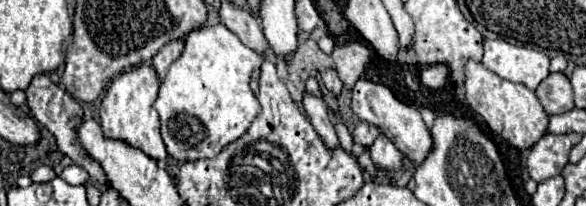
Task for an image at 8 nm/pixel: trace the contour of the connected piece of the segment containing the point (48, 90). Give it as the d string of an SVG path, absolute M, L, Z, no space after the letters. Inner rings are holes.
M38 74L36 78L32 78L30 86L26 88L26 106L28 106L30 114L32 114L32 118L36 122L40 122L40 126L44 126L50 134L56 136L56 142L58 142L58 148L60 148L62 154L66 154L68 158L72 158L74 164L82 166L98 184L108 184L104 170L100 168L100 164L94 158L90 158L90 154L84 150L84 146L80 144L80 140L78 140L76 132L74 132L74 128L82 122L82 108L80 108L80 104L78 104L76 98L72 98L72 96L66 94L66 112L64 112L64 90L60 90L48 78L48 74Z

